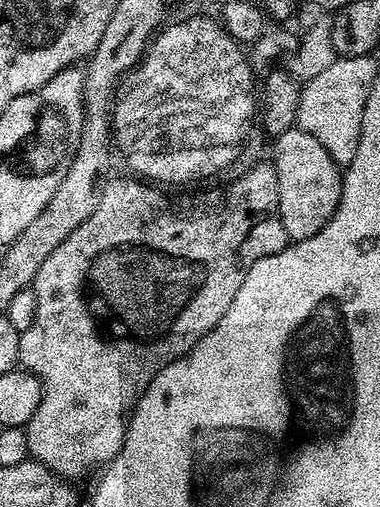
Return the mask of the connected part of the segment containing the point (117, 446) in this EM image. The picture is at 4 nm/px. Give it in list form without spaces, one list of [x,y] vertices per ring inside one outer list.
[[[275,161],[256,162],[244,175],[238,175],[233,182],[228,182],[217,190],[204,190],[201,194],[176,194],[173,198],[163,194],[160,191],[163,189],[147,181],[127,177],[113,177],[105,181],[104,191],[100,193],[98,200],[98,208],[94,208],[89,218],[82,220],[82,224],[78,224],[78,228],[74,228],[74,232],[70,232],[70,236],[66,236],[66,240],[62,240],[62,244],[58,244],[58,248],[54,248],[54,252],[46,256],[46,260],[42,260],[42,268],[38,268],[30,287],[36,297],[34,324],[20,331],[19,365],[35,374],[42,384],[42,400],[38,404],[38,412],[30,416],[26,427],[28,453],[31,461],[42,463],[47,470],[65,480],[84,478],[91,470],[99,471],[112,461],[115,454],[124,446],[124,437],[128,431],[132,411],[140,403],[140,397],[144,395],[154,376],[171,362],[177,362],[179,358],[192,351],[203,340],[205,334],[209,334],[216,327],[218,320],[226,316],[226,308],[234,304],[234,296],[238,296],[238,288],[242,288],[242,280],[246,280],[246,272],[251,266],[258,264],[262,256],[274,256],[290,244],[280,215],[280,193]]]

